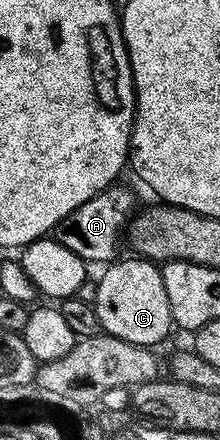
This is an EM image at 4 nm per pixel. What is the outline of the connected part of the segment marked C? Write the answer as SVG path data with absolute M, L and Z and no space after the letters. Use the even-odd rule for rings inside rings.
M118 258L104 269L105 272L97 280L98 293L91 305L92 311L97 311L97 320L101 323L100 331L106 336L123 338L123 342L131 342L135 346L144 348L153 348L157 343L168 334L174 331L175 325L171 306L167 302L167 289L163 287L163 274L160 267L152 260L144 258L132 258L133 260L124 260Z

